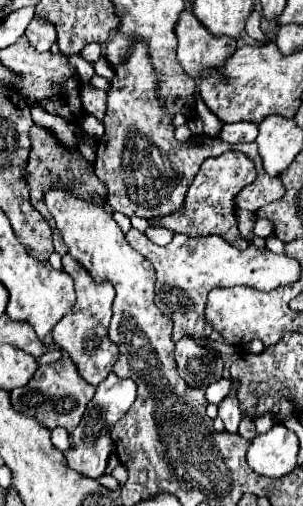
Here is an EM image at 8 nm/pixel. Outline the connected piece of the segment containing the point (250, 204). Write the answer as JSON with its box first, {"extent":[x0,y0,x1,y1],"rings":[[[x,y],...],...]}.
{"extent":[235,143,285,213],"rings":[[[245,143],[245,145],[239,145],[239,147],[241,147],[241,151],[243,151],[245,155],[249,155],[251,161],[255,163],[255,167],[257,167],[257,179],[255,179],[251,185],[247,185],[247,187],[235,197],[235,207],[255,213],[261,209],[261,207],[265,207],[267,203],[281,199],[281,197],[285,195],[285,189],[283,189],[279,177],[269,177],[269,175],[265,173],[255,143]]]}

